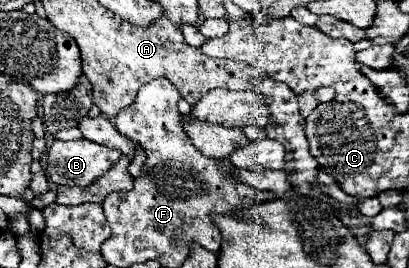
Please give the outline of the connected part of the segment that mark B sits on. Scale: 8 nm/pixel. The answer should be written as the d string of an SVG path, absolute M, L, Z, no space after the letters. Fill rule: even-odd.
M85 138L73 142L55 140L47 152L47 176L57 186L89 186L119 158L119 150L109 150Z

